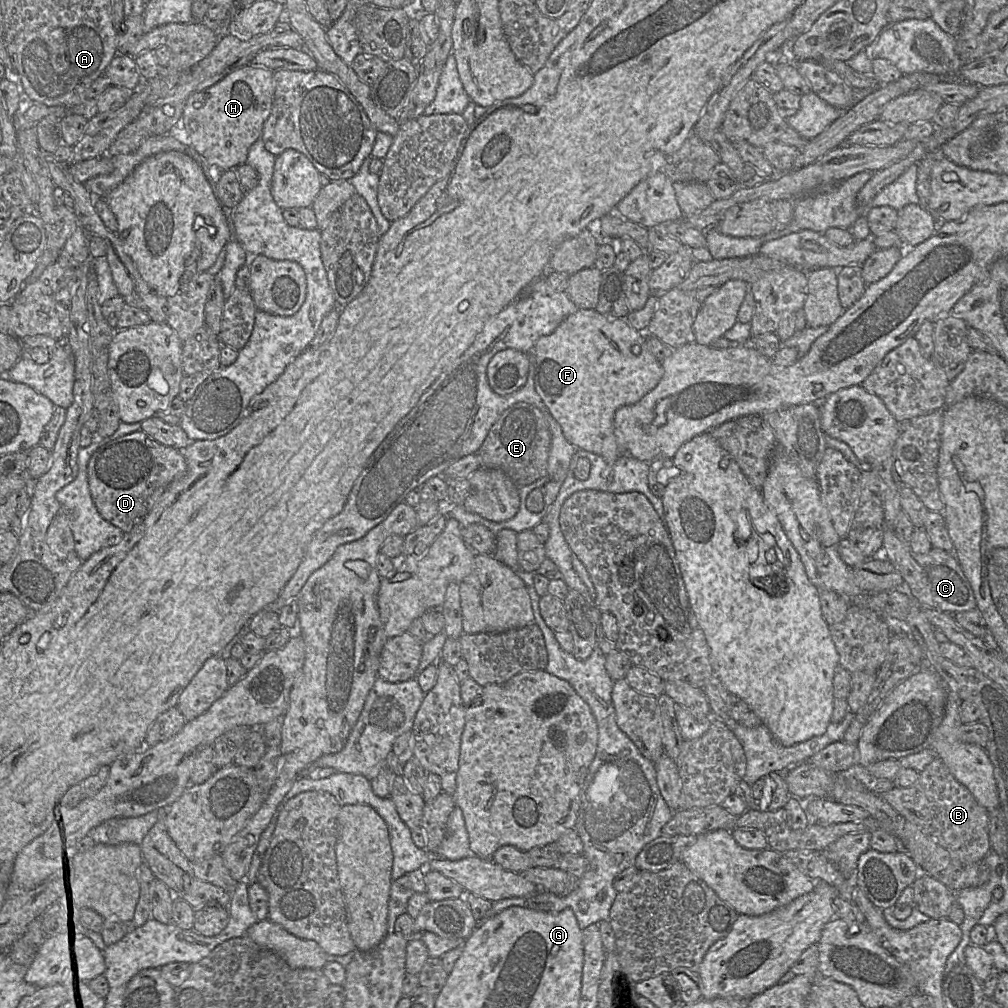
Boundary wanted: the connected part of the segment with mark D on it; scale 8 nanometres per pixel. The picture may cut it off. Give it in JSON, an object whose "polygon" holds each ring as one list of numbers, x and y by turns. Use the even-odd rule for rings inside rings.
{"polygon":[[139,430,100,446,92,454,87,472,99,513,126,533,143,521,166,488,186,469,182,451,163,445]]}

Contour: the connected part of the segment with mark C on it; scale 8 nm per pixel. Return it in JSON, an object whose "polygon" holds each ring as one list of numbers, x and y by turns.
{"polygon":[[886,528,883,547,885,558,893,564,904,579,902,588,894,590,901,590,925,606,952,615,957,612,972,611,976,608,971,585,952,552,932,547,928,553,914,553,909,543,905,543,897,537,894,528]]}

